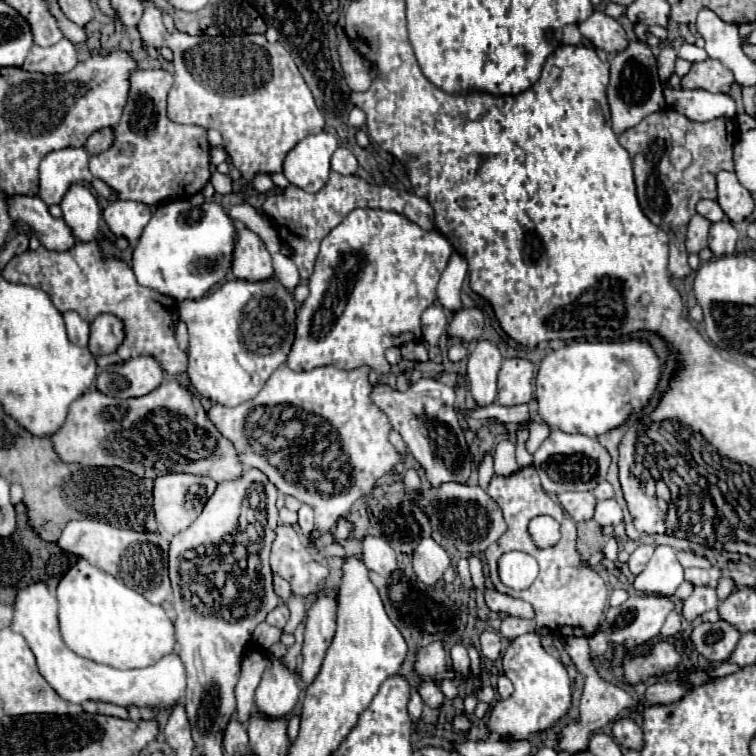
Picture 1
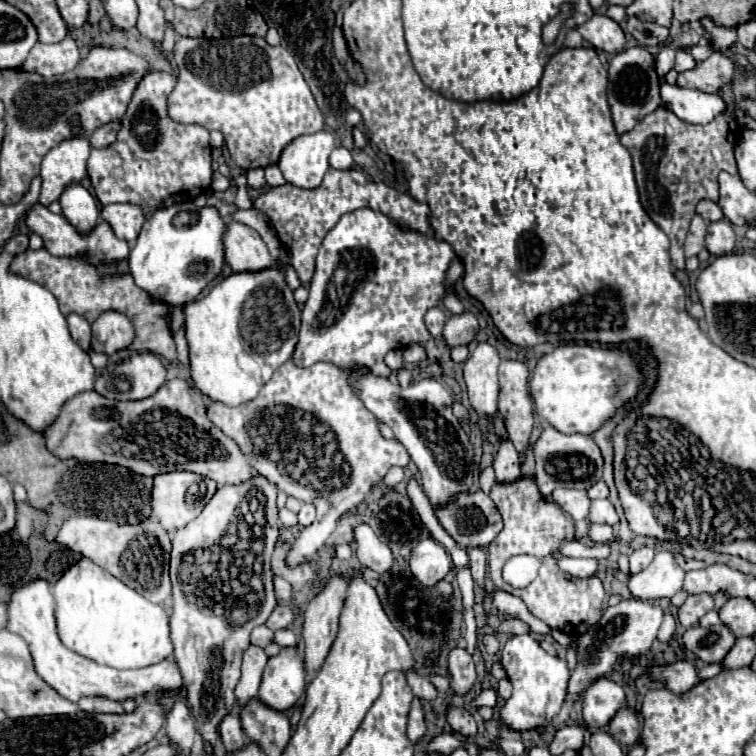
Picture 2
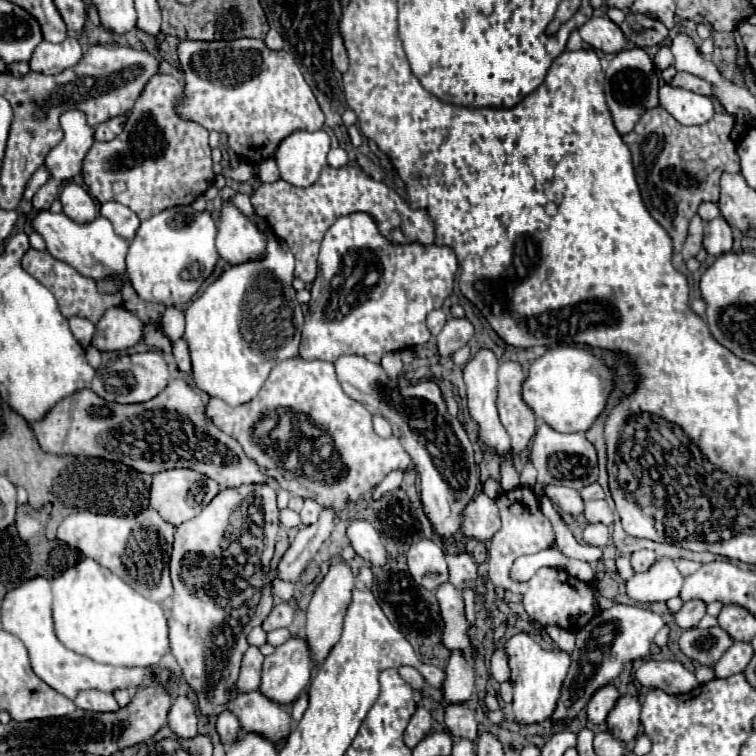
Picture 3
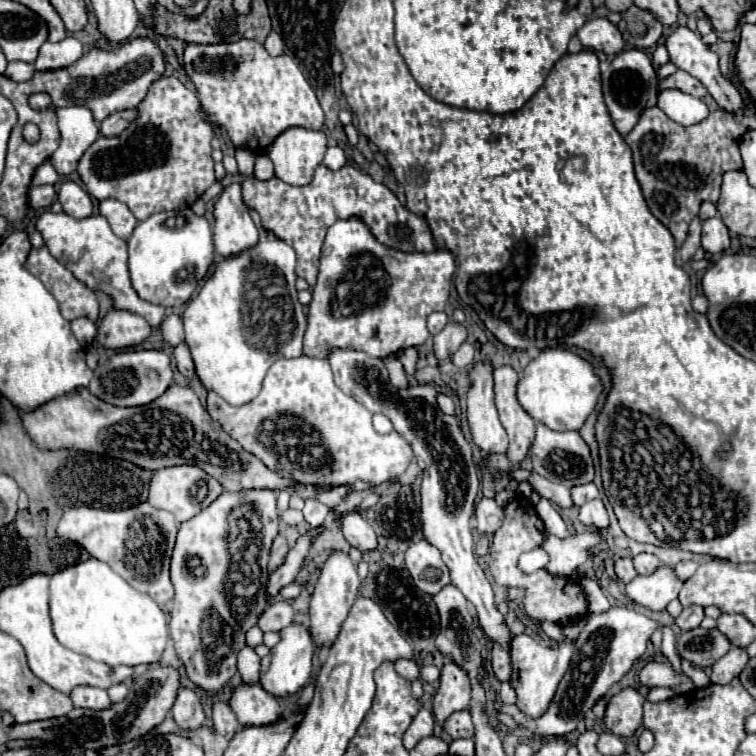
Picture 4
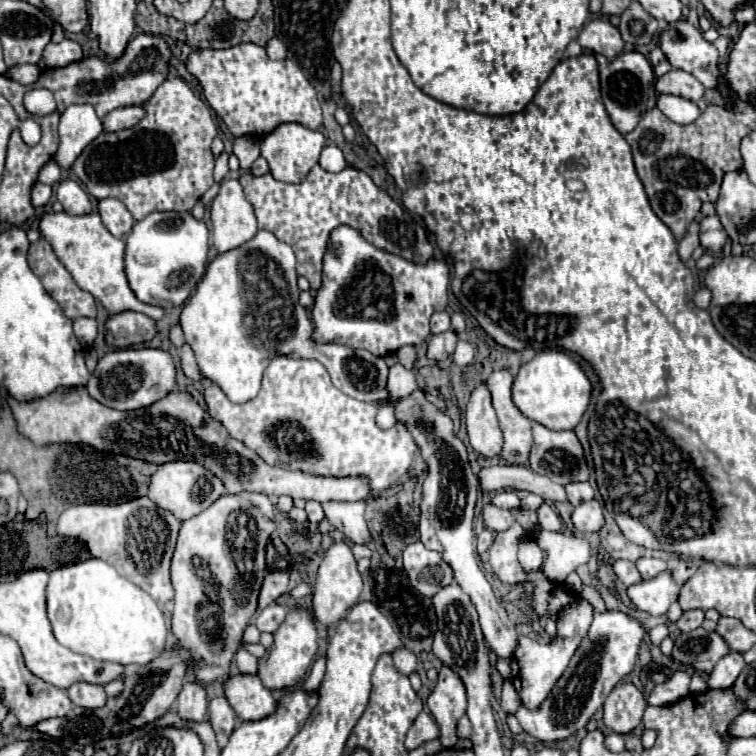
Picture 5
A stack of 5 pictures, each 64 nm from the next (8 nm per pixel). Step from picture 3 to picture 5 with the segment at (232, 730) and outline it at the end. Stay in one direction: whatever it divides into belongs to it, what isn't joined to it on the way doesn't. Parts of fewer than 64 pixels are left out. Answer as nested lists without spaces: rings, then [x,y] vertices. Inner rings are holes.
[[[214,698],[208,706],[208,720],[214,732],[230,734],[236,728],[236,714],[226,698]]]

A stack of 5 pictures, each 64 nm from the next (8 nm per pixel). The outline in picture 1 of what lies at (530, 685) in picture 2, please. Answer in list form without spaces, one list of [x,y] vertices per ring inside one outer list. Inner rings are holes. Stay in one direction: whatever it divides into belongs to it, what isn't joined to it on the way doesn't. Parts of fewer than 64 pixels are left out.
[[[522,634],[514,638],[502,656],[502,672],[512,680],[514,692],[510,698],[492,706],[488,720],[488,728],[492,732],[522,740],[534,732],[548,730],[568,712],[572,682],[568,678],[566,666],[540,646],[538,636]]]

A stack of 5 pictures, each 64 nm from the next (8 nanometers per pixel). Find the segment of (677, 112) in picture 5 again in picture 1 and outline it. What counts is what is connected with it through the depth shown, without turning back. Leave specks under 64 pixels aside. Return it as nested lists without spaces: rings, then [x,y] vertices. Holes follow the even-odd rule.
[[[664,84],[666,104],[692,122],[710,122],[714,118],[736,114],[736,104],[728,94],[710,94],[706,90],[676,90]]]

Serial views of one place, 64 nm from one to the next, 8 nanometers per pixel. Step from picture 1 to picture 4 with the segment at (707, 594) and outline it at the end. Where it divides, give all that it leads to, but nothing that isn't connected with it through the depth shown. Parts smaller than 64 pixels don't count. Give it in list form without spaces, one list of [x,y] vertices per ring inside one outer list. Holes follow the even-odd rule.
[[[690,606],[690,608],[684,608],[682,614],[676,618],[676,626],[680,630],[694,630],[700,626],[704,618],[704,608],[702,606]]]

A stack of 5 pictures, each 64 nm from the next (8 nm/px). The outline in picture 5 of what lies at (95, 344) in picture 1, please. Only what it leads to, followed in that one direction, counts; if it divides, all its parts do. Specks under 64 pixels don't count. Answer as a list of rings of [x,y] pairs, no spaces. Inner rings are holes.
[[[122,312],[106,322],[106,342],[118,348],[150,342],[156,334],[156,322],[140,312]]]

